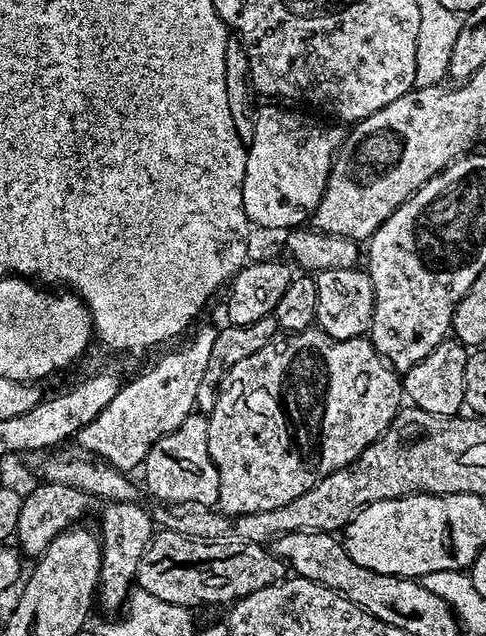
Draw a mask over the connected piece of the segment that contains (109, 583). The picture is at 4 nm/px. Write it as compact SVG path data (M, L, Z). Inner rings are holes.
M109 502L100 515L100 552L102 565L100 566L100 583L98 586L98 603L108 611L116 611L128 602L129 592L136 583L138 565L146 553L148 544L154 534L154 515L151 510L140 507L139 502L117 503Z

